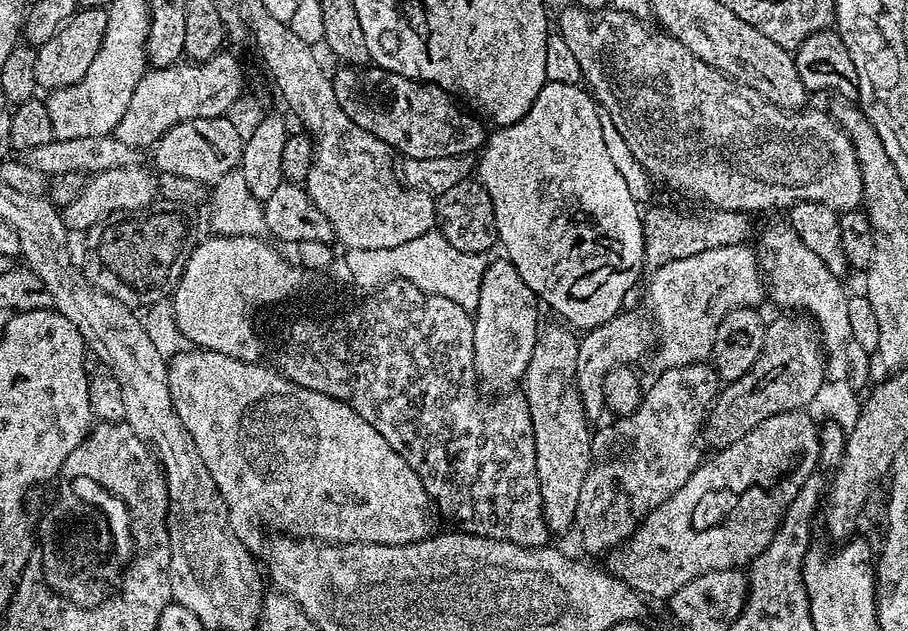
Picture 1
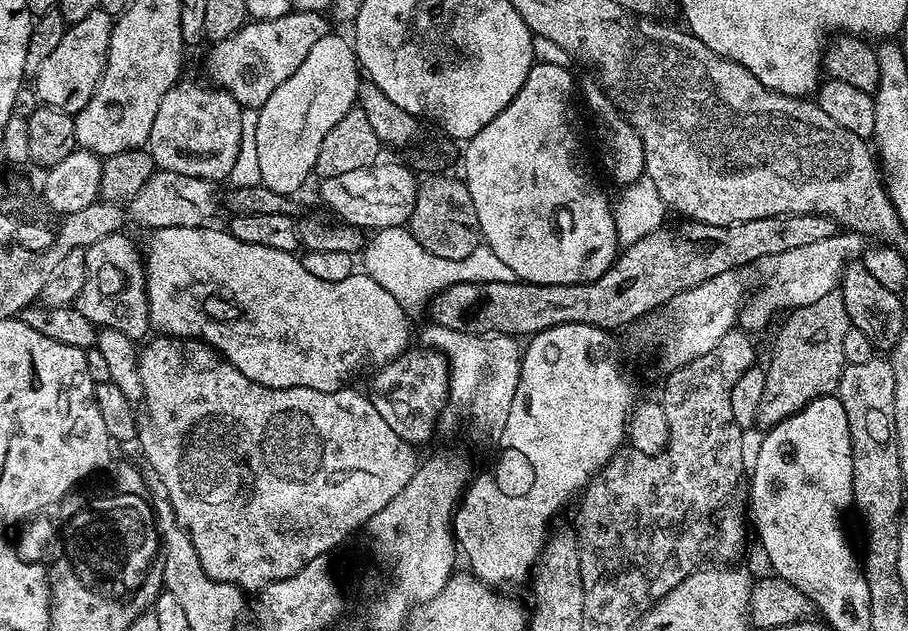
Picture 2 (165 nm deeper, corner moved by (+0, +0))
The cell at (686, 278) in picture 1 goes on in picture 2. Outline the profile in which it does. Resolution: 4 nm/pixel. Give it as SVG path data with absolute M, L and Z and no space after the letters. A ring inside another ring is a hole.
M844 230L822 242L810 242L810 246L798 246L798 250L786 250L782 254L763 256L758 261L760 276L764 285L745 299L738 317L738 324L744 332L755 334L772 320L775 312L810 306L810 302L837 291L840 277L849 263L865 251L865 237L857 232Z

